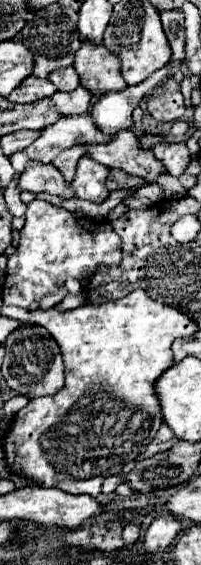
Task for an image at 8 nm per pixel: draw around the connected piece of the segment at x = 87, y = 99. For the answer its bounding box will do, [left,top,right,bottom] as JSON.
[52,85,92,115]

